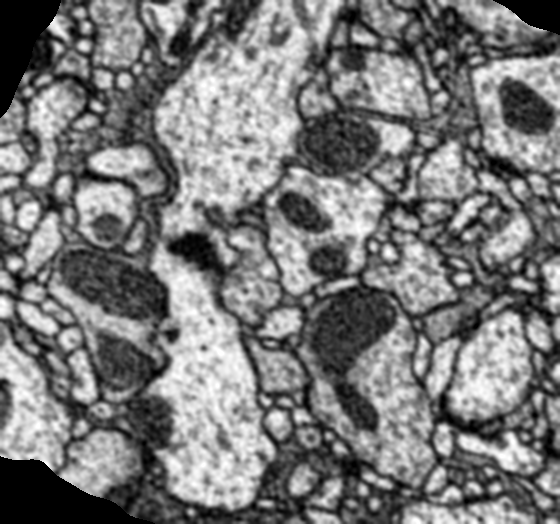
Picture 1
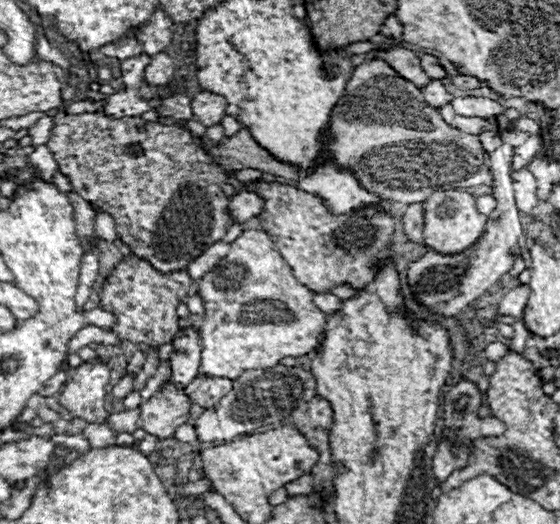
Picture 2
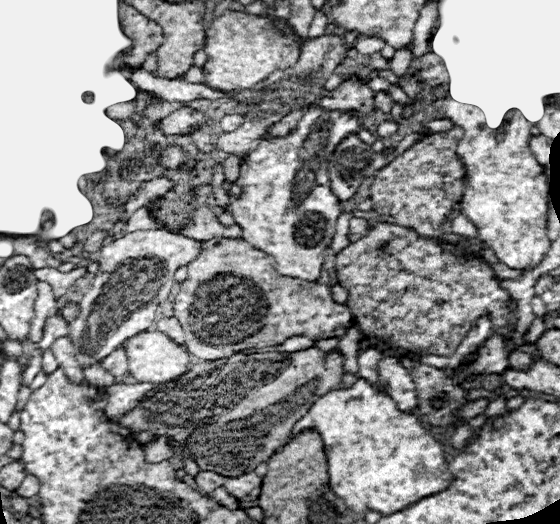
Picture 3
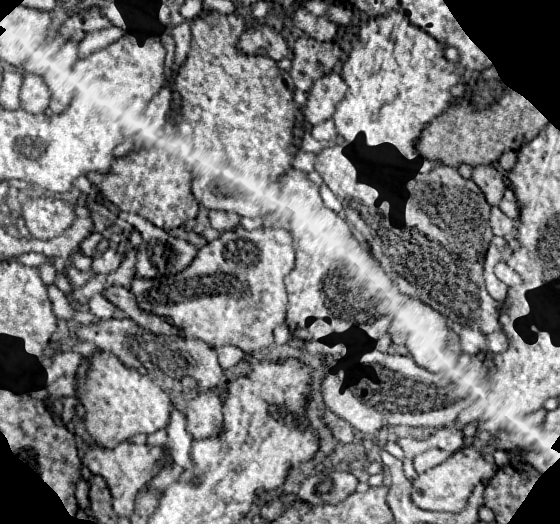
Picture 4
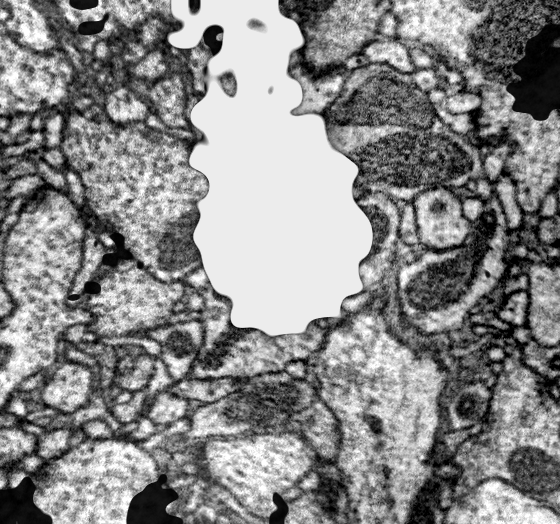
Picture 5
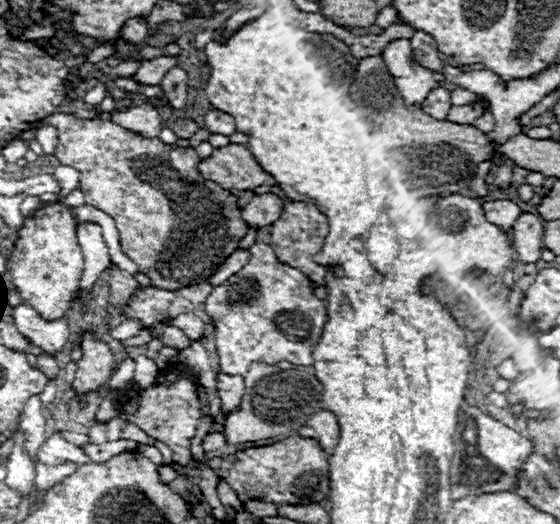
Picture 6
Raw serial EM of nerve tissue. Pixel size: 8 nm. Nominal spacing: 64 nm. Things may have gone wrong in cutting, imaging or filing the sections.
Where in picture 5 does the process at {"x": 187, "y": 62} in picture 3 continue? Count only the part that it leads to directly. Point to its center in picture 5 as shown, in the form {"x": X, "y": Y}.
{"x": 309, "y": 523}

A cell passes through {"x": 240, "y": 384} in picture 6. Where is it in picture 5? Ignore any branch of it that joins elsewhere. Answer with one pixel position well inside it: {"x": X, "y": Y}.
{"x": 208, "y": 391}

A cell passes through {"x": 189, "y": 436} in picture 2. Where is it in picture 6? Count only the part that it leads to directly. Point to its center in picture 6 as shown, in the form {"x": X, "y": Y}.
{"x": 214, "y": 442}

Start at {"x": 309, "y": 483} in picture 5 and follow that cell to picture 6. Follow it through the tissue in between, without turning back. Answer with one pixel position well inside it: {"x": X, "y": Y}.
{"x": 316, "y": 516}

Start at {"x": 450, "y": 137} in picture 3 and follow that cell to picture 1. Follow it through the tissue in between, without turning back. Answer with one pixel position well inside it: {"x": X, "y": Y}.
{"x": 419, "y": 278}

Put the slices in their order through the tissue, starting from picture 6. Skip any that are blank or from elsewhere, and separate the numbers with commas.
6, 1, 2, 5, 4, 3

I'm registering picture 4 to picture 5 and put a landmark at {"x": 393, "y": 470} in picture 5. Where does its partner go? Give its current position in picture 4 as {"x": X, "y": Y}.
{"x": 223, "y": 489}

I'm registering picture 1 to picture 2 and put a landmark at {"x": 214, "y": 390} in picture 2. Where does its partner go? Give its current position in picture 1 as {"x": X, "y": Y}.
{"x": 389, "y": 171}

